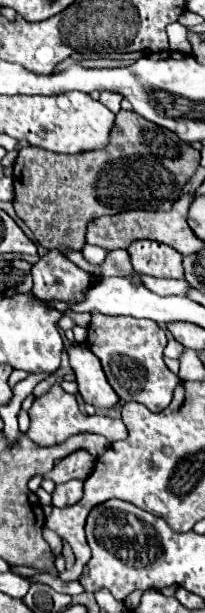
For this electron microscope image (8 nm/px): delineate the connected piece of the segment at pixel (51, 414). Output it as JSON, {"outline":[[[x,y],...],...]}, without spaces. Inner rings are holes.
{"outline":[[[54,383],[48,393],[40,395],[34,399],[30,407],[30,429],[28,429],[28,439],[32,439],[40,447],[52,447],[58,443],[64,443],[70,435],[80,432],[98,433],[104,435],[108,441],[118,441],[124,439],[124,423],[120,417],[108,417],[108,415],[82,415],[76,403],[76,397],[66,393],[60,383]]]}

